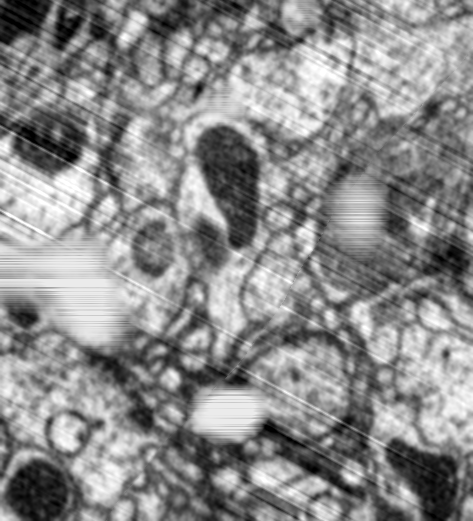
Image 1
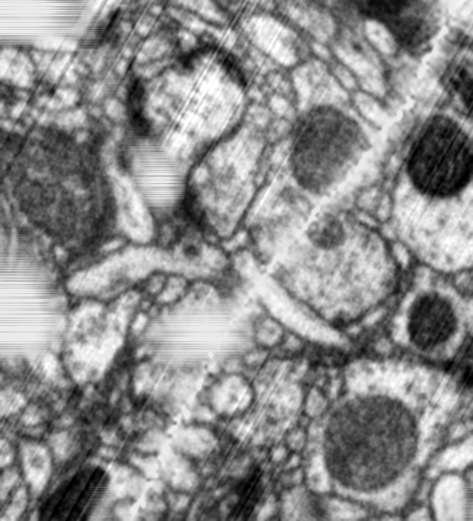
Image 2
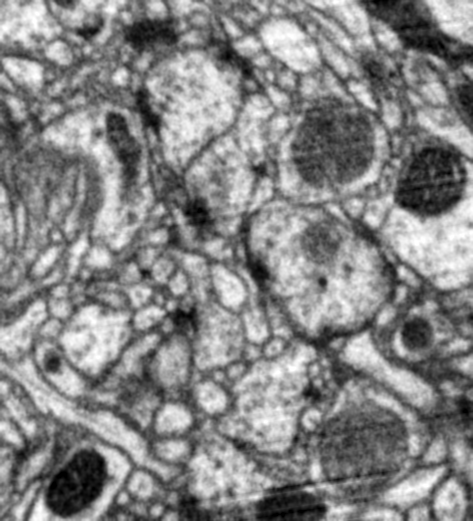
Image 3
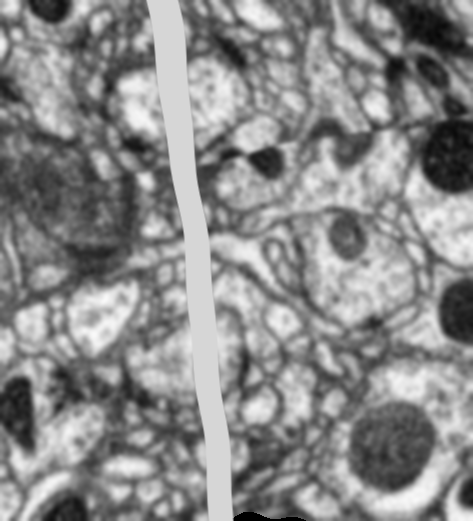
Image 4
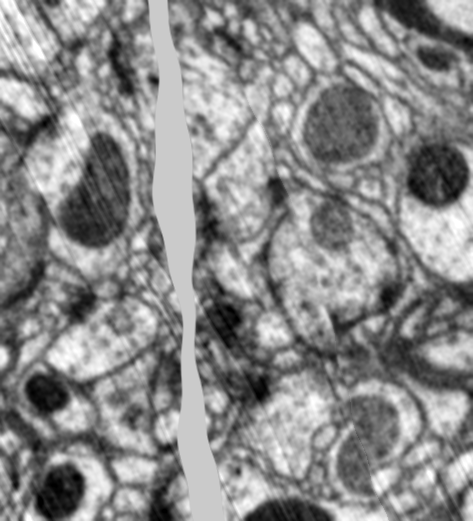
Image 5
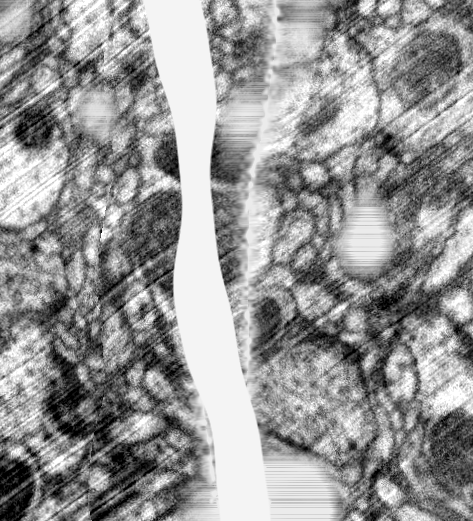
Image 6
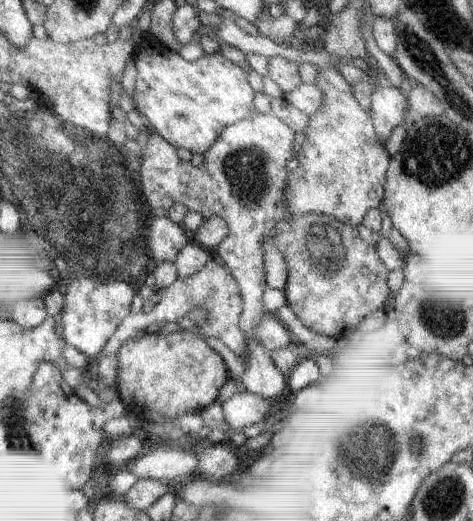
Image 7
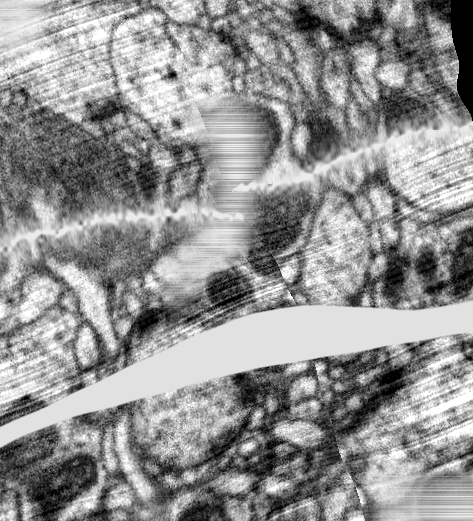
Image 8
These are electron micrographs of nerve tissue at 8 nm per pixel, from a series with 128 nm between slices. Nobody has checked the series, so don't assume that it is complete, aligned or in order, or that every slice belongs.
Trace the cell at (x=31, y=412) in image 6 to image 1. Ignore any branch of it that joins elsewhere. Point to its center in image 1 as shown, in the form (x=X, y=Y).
(x=27, y=389)

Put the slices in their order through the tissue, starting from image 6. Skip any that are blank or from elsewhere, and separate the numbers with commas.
6, 8, 1, 7, 4, 2, 3, 5

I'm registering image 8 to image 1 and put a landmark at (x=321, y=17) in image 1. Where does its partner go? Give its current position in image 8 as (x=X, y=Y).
(x=150, y=18)

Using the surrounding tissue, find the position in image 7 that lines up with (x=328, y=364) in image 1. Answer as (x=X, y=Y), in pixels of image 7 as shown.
(x=136, y=354)

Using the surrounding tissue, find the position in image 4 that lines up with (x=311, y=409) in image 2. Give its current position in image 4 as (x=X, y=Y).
(x=332, y=412)

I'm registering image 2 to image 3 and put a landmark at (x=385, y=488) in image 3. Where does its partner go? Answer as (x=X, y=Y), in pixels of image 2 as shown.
(x=390, y=480)

